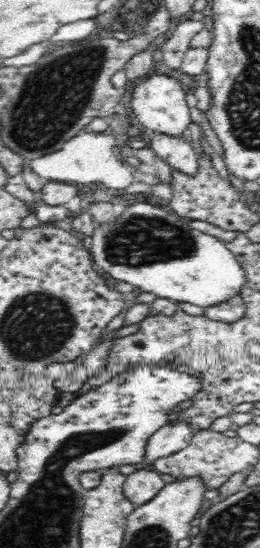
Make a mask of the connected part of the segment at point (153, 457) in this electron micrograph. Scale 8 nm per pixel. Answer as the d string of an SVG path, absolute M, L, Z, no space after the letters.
M177 421L166 424L146 441L145 457L142 461L145 466L153 466L158 460L174 455L181 451L192 440L194 432L187 424Z

